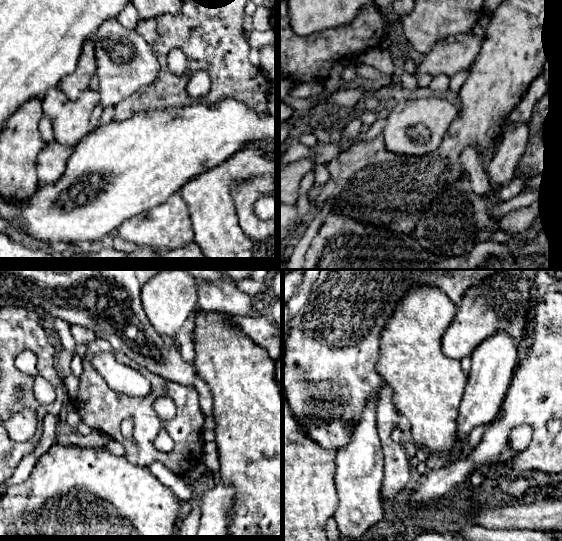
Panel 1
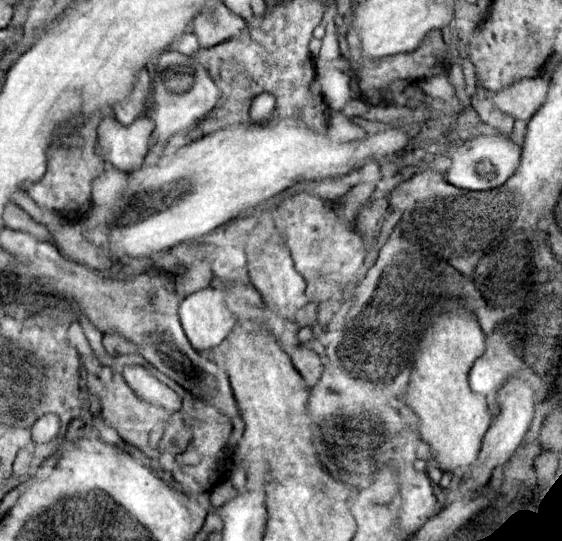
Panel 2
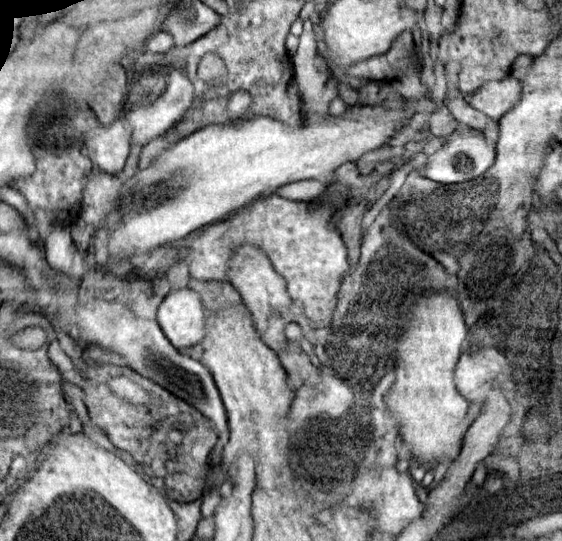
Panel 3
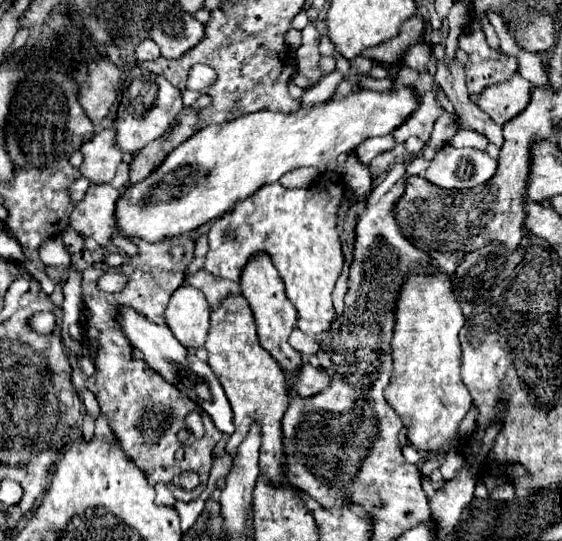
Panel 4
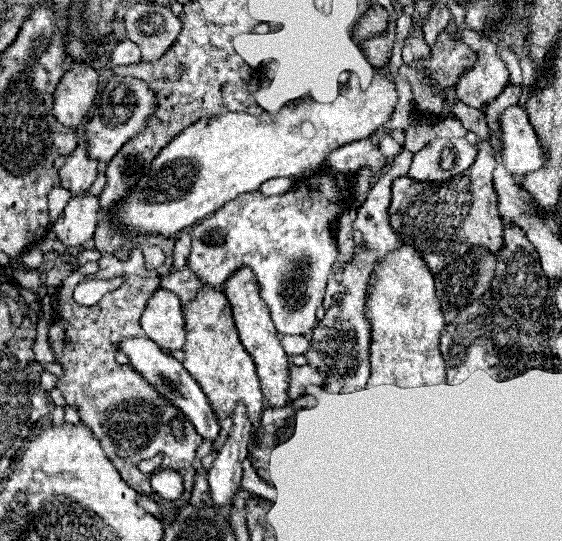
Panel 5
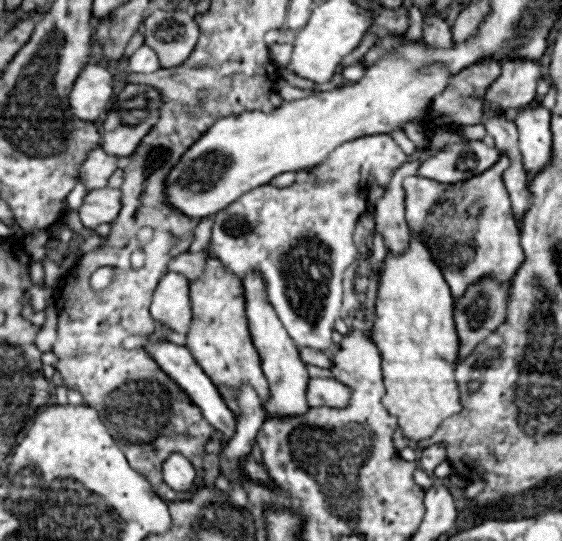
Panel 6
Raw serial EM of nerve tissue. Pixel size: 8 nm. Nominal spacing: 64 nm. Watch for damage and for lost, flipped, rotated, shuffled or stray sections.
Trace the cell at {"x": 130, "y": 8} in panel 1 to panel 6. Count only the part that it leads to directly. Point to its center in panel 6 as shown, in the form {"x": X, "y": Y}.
{"x": 145, "y": 62}

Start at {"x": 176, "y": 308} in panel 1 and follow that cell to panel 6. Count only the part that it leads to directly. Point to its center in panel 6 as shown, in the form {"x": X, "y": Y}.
{"x": 171, "y": 304}

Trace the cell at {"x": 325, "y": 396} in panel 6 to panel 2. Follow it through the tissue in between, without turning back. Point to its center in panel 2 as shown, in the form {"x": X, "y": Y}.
{"x": 308, "y": 363}

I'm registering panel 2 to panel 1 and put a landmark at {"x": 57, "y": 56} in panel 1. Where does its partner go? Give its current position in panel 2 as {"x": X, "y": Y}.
{"x": 112, "y": 86}

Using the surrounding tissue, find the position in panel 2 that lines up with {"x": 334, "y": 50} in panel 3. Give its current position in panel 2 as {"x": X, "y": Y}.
{"x": 357, "y": 50}

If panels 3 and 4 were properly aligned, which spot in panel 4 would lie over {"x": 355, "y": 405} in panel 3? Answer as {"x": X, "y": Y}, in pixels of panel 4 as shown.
{"x": 356, "y": 400}

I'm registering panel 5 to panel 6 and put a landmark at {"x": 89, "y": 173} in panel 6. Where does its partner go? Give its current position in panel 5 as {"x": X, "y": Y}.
{"x": 66, "y": 188}

